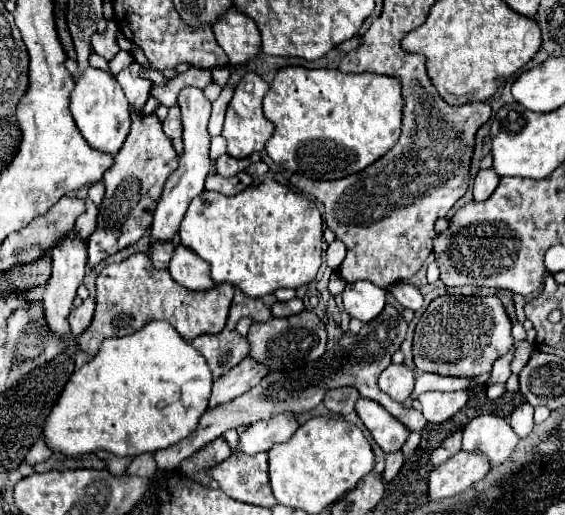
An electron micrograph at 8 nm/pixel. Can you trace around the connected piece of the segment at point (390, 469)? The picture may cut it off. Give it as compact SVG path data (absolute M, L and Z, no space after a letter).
M398 450L398 452L394 452L394 454L386 454L386 468L384 468L384 474L382 474L384 480L390 482L390 480L400 472L402 464L404 464L404 454L402 454L402 450Z

